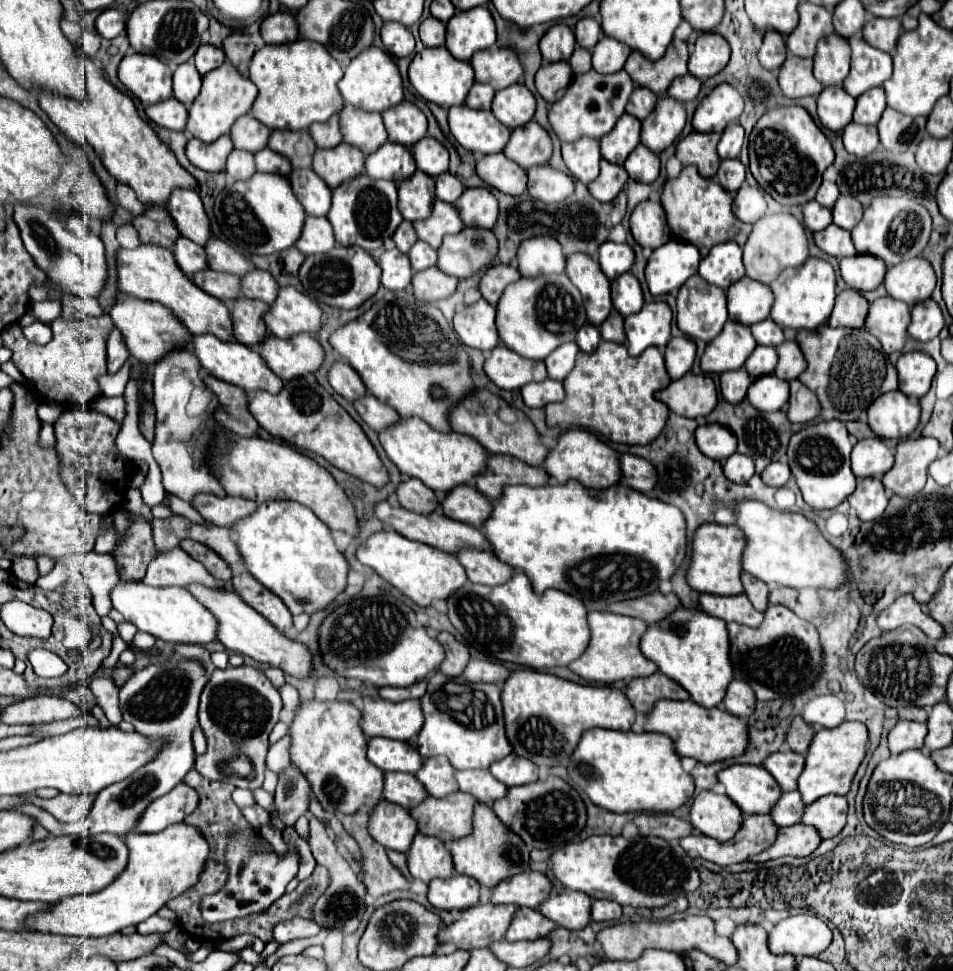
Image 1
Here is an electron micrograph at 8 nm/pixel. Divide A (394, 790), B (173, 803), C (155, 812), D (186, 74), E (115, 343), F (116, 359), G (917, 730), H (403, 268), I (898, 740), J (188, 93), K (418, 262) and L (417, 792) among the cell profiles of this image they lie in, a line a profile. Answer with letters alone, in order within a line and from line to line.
A L
B C
D J
E F
G I
H
K

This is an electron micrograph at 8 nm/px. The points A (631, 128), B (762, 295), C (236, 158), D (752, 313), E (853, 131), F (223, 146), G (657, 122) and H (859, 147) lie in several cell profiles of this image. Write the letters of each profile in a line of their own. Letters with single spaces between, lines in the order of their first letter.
A
B D
C
E H
F
G

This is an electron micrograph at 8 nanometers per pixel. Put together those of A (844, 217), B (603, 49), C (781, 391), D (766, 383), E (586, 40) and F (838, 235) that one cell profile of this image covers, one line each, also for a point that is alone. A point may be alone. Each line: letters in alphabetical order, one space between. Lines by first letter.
A
B
C D
E
F

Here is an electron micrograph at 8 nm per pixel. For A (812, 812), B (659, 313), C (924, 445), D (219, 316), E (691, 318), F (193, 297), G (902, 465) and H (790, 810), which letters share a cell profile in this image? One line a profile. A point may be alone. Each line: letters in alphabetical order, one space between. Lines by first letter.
A
B
C G
D F
E
H

